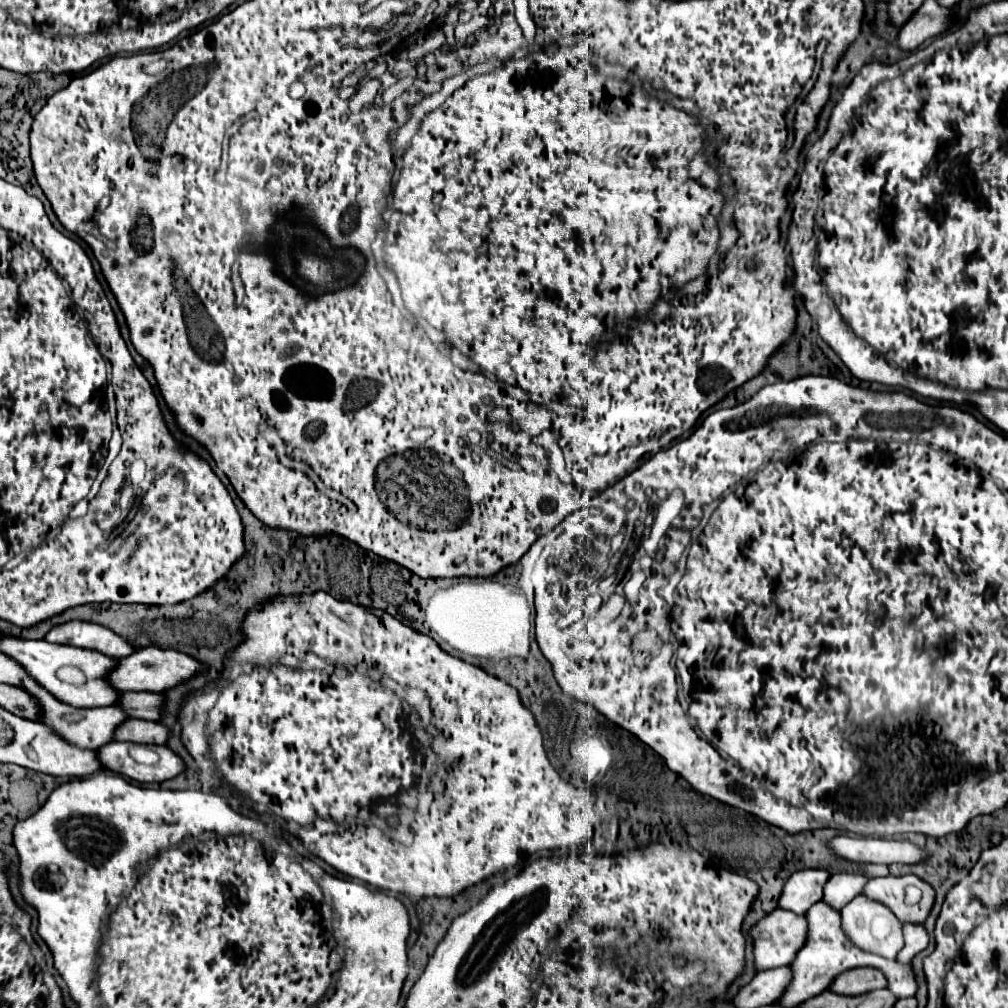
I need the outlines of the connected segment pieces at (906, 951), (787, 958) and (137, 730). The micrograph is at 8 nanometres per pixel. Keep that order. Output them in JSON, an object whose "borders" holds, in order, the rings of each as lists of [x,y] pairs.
{"borders":[[[[905,922],[903,924],[903,938],[905,938],[905,946],[903,946],[903,952],[897,954],[897,962],[903,962],[903,964],[909,964],[911,958],[925,950],[927,944],[929,944],[929,936],[925,932],[925,928],[921,924],[909,924]]],[[[775,908],[751,928],[753,958],[757,970],[789,966],[807,938],[807,920]]],[[[127,718],[123,724],[115,728],[113,740],[139,742],[139,744],[165,744],[167,736],[169,736],[167,728],[161,726],[159,722]]]]}

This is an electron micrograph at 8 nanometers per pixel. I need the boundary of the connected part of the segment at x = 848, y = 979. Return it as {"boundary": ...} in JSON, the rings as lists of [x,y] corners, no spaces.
{"boundary":[[[851,968],[831,982],[831,992],[843,996],[859,996],[877,988],[885,988],[885,976],[875,968]]]}

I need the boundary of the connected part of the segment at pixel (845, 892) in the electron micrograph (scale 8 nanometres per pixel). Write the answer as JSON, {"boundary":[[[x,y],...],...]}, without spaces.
{"boundary":[[[833,874],[823,888],[823,902],[833,910],[841,910],[849,900],[861,894],[867,876],[863,874]]]}

